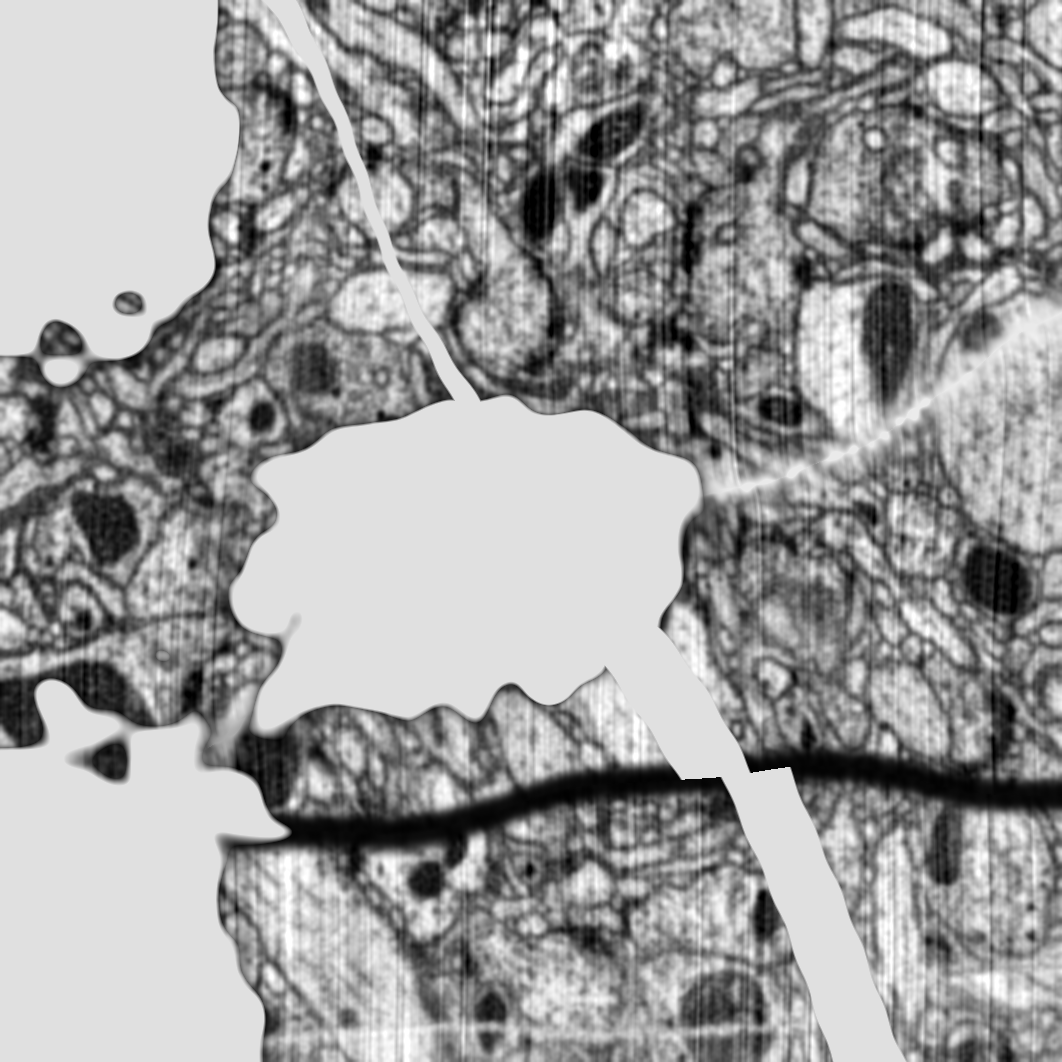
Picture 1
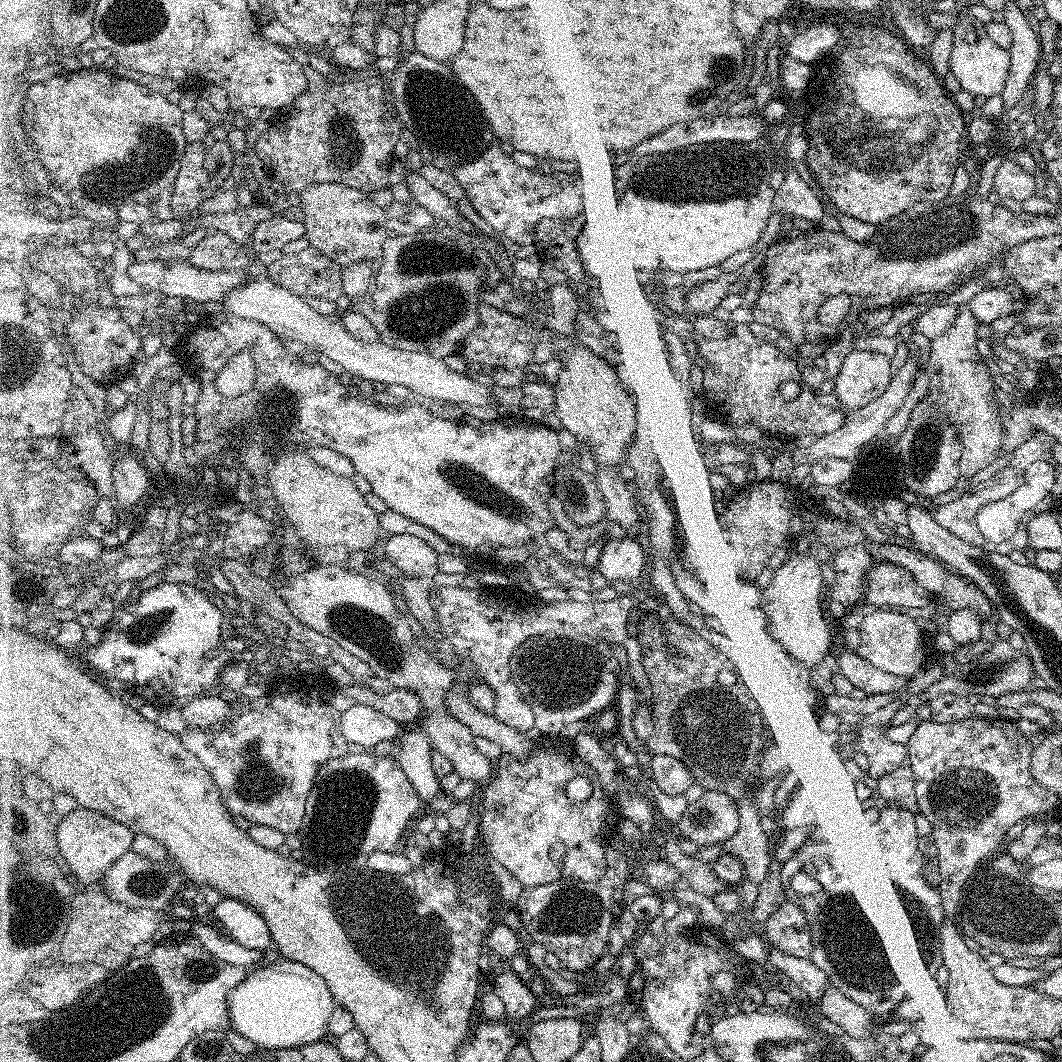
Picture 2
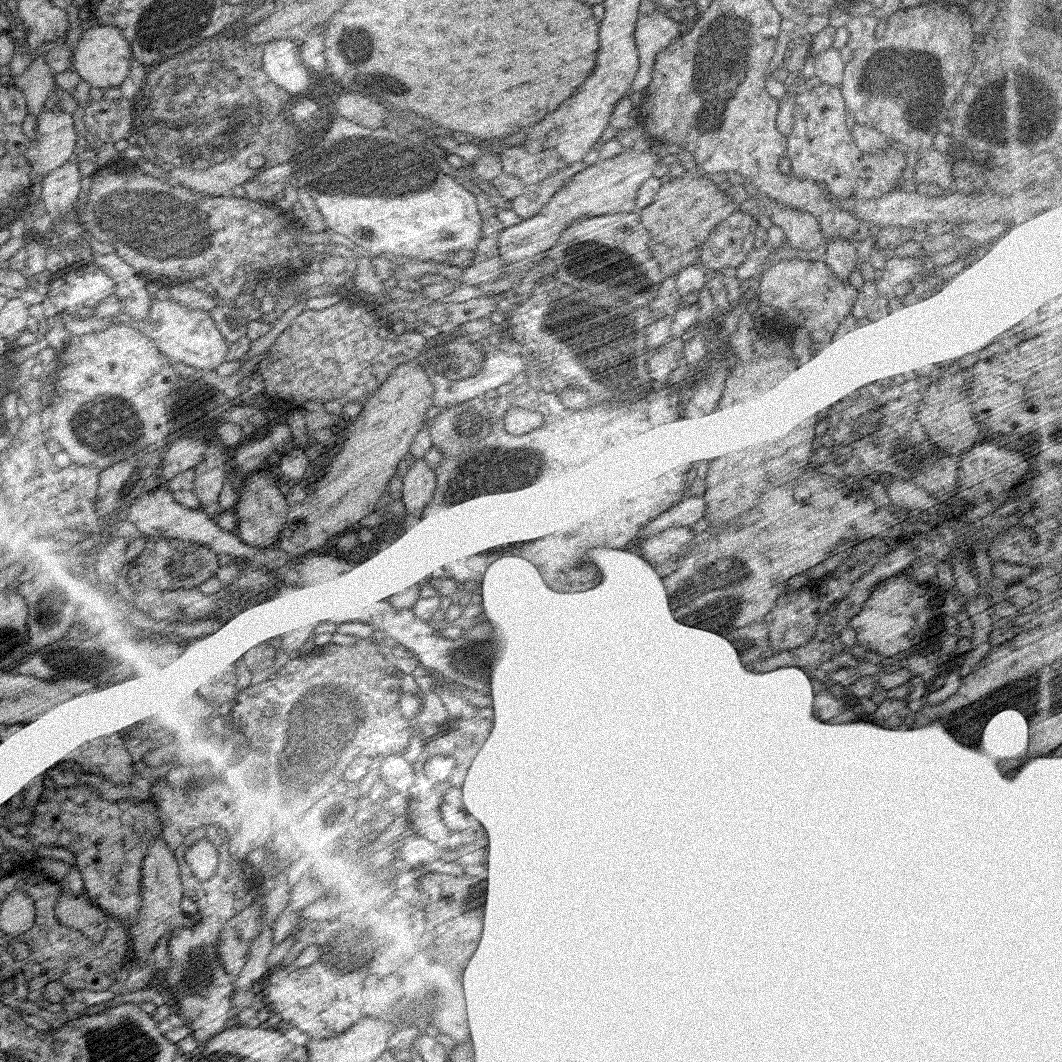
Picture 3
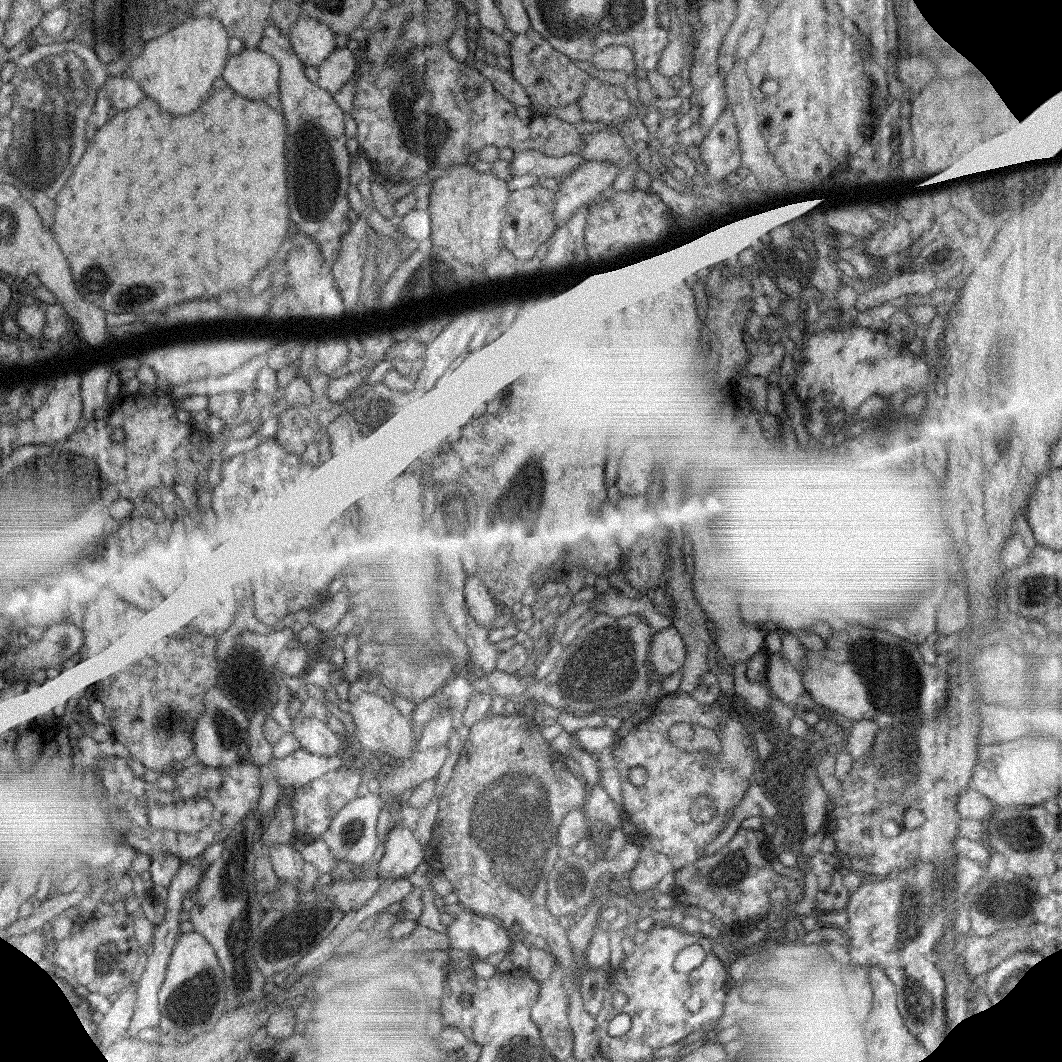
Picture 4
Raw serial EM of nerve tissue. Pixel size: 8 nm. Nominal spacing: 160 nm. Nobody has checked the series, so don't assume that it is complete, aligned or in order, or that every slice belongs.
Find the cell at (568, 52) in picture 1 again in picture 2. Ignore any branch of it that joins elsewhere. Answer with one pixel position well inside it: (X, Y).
(1059, 405)

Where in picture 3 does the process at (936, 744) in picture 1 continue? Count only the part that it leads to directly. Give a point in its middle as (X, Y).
(686, 210)

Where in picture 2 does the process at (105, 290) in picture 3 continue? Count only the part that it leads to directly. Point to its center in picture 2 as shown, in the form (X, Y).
(988, 306)

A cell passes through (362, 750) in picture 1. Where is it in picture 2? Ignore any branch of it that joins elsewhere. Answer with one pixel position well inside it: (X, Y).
(363, 726)

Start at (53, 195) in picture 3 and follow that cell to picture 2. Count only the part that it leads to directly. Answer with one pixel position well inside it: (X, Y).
(1009, 181)

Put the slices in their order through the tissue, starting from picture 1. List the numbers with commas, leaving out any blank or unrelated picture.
1, 2, 4, 3

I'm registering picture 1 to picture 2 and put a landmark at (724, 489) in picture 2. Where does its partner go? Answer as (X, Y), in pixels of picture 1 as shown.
(552, 362)

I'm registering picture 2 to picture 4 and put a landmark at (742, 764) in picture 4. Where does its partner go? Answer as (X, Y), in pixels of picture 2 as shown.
(501, 829)

